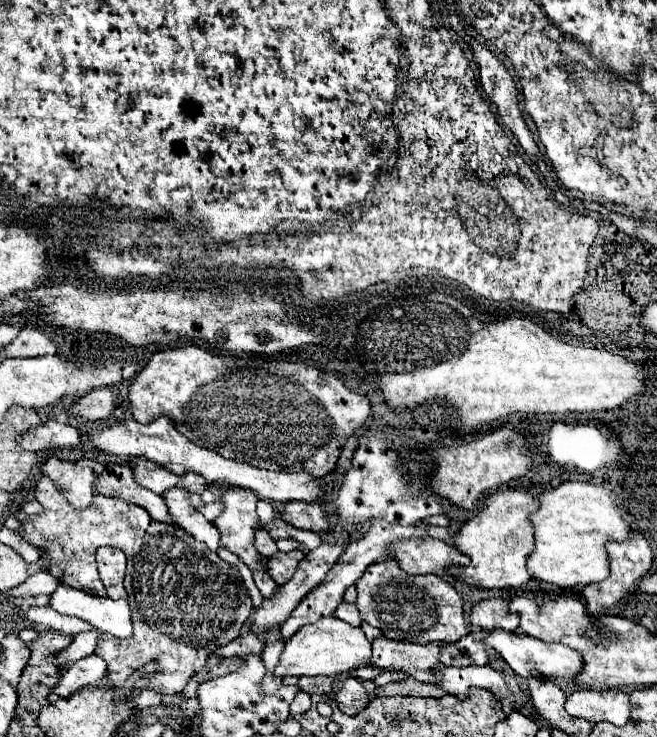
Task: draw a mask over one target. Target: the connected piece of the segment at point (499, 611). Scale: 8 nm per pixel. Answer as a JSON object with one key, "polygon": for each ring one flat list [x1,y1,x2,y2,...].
{"polygon":[[501,597,501,599,485,599,481,603,477,603,471,611,471,625,479,627,479,629,517,629,517,615,509,613,507,609,509,599]]}

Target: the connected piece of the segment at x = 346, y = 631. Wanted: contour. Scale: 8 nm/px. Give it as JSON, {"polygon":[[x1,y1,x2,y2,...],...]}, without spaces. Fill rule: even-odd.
{"polygon":[[323,617,317,623,301,627,291,639,285,641,285,651,275,669,275,675,335,675,351,673,359,667,369,667,371,663,371,643,361,627,351,627,337,617]]}

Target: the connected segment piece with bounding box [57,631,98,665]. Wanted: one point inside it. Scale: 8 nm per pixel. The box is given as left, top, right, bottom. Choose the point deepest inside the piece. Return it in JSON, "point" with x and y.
{"point":[84,644]}

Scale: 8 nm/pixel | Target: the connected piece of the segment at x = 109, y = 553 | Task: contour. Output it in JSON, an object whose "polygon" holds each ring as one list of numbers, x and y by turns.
{"polygon":[[101,547,97,551,99,575,101,575,101,581,107,589,107,597,111,597,111,599,127,597,127,591,123,587,125,565,127,565,127,559,125,559,123,551,117,551,113,547]]}

